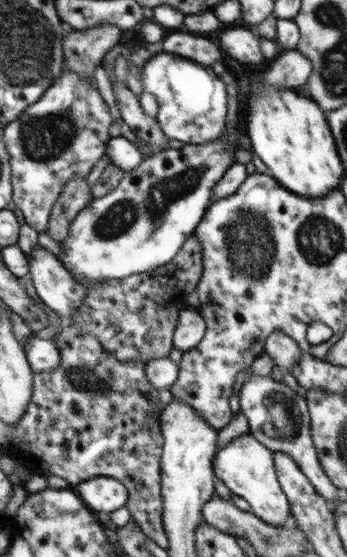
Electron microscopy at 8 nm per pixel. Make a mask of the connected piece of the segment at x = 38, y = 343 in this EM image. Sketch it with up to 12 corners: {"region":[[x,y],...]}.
{"region":[[31,335],[31,366],[50,372],[61,364],[58,346],[46,335]]}

